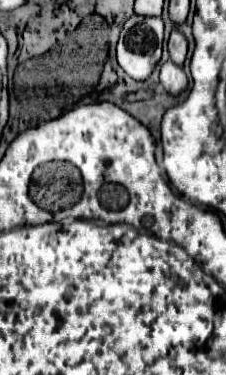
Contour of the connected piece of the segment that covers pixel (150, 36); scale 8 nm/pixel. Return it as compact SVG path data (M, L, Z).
M137 16L125 20L117 42L117 62L133 80L147 80L161 58L163 18Z

